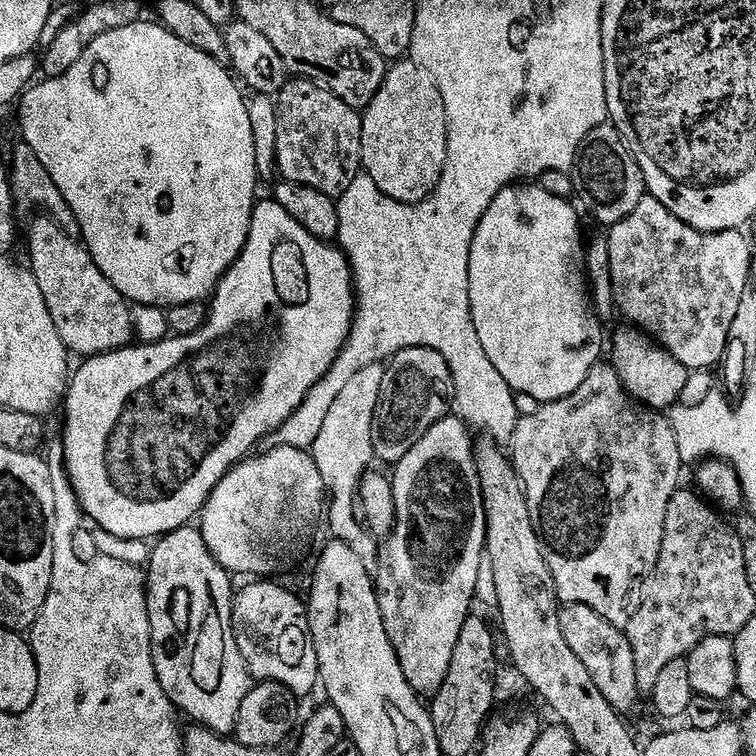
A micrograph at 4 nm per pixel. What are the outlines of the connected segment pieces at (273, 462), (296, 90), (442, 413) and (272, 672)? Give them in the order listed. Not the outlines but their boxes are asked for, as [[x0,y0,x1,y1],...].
[[198,446,326,578],[274,78,362,198],[372,348,452,466],[231,582,320,698]]

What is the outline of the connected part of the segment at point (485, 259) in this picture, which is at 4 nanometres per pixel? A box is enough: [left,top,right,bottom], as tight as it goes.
[468,182,606,404]

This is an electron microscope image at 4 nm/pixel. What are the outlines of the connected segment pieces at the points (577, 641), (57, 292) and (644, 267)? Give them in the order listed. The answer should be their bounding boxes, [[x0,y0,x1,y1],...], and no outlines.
[[560,604,642,714],[28,218,133,358],[607,195,754,370]]

